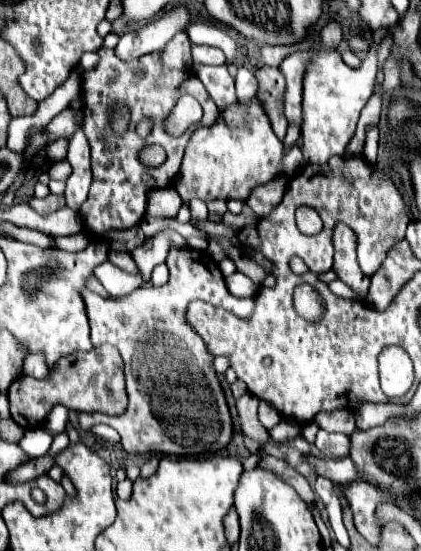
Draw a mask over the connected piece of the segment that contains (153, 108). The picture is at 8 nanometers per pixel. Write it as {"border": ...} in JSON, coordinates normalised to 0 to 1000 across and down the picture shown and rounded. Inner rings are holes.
{"border":[[[235,87],[230,91],[235,113],[216,127],[202,127],[192,138],[192,181],[197,181],[197,221],[192,236],[202,240],[211,265],[216,265],[216,305],[221,305],[221,330],[207,363],[192,374],[192,396],[202,407],[202,417],[216,428],[240,428],[254,417],[292,417],[316,414],[335,403],[344,388],[349,370],[349,345],[354,341],[392,341],[411,330],[411,323],[425,312],[435,272],[444,265],[449,240],[439,240],[435,250],[406,250],[401,243],[382,236],[368,236],[382,229],[382,218],[392,207],[420,189],[430,171],[454,171],[482,192],[482,212],[473,229],[489,230],[506,221],[520,196],[501,181],[492,160],[482,149],[463,138],[458,127],[411,127],[397,123],[382,113],[382,91],[359,94],[330,109],[311,109],[302,116],[297,109],[283,109],[273,102],[268,87]],[[287,181],[306,189],[311,196],[311,225],[297,250],[273,250],[273,243],[259,232],[254,203],[259,189]],[[354,214],[368,221],[354,247],[340,254],[321,236],[330,218]],[[335,261],[382,261],[397,272],[397,290],[382,298],[382,305],[349,305],[325,290],[325,276]]]}

